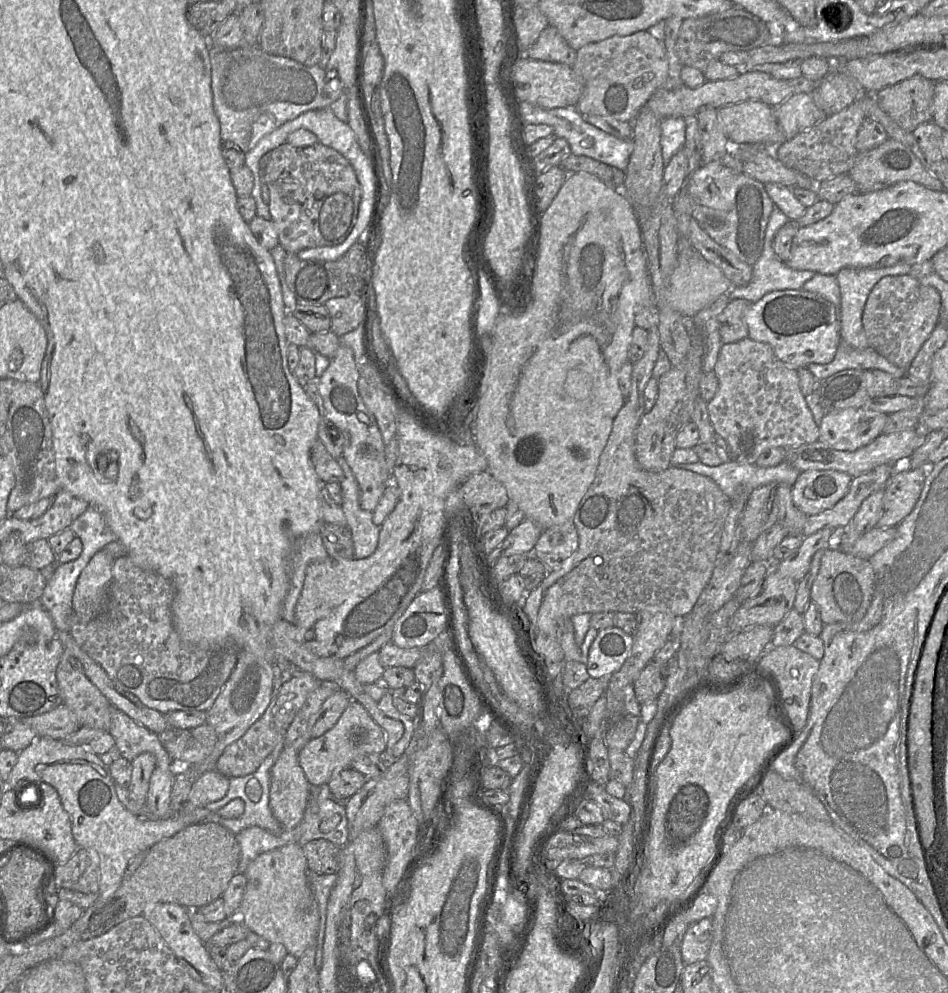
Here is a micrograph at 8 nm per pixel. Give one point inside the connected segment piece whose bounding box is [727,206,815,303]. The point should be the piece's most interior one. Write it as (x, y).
(770, 274)

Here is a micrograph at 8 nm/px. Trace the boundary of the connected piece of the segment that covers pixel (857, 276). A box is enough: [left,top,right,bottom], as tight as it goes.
[835,263,910,349]

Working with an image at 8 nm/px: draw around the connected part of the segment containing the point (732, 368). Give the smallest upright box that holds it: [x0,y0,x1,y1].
[707,338,819,464]

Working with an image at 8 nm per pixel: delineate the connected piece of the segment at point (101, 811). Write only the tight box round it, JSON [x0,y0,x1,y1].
[5,736,229,899]

